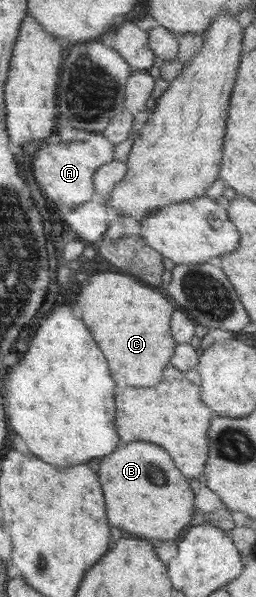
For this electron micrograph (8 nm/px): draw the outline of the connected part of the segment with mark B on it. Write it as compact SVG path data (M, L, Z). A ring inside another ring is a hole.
M142 441L120 443L119 449L113 455L103 458L101 467L103 469L99 472L109 505L109 517L115 527L127 529L145 539L153 539L154 542L155 539L175 541L183 535L185 529L192 527L195 513L199 510L196 506L197 495L186 475L181 473L169 451L165 451L163 447ZM153 479L169 479L169 483L157 485Z

